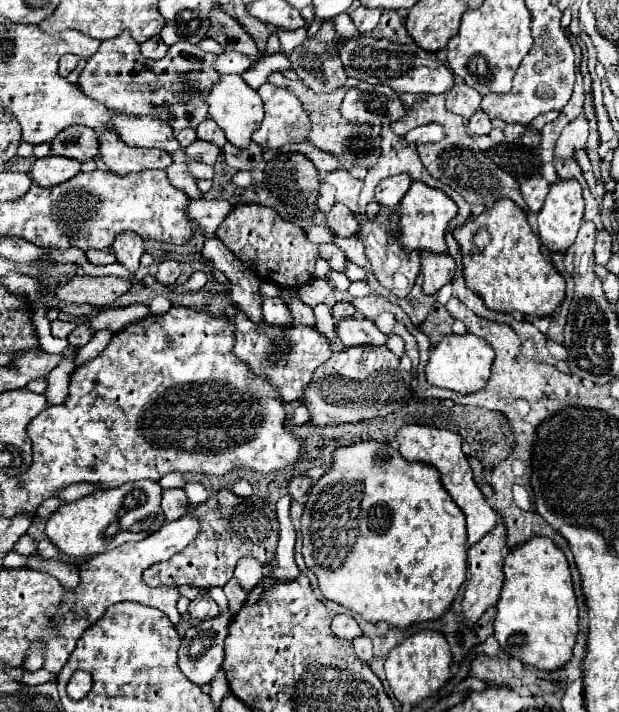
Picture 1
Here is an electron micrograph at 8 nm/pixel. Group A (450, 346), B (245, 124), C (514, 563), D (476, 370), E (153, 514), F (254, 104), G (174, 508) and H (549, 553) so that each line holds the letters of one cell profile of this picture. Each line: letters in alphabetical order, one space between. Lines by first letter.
A D
B F
C H
E
G

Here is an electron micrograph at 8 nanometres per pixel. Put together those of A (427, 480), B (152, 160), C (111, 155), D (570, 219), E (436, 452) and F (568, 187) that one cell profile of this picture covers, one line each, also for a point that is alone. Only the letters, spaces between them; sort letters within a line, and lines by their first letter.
A
B C
D F
E

